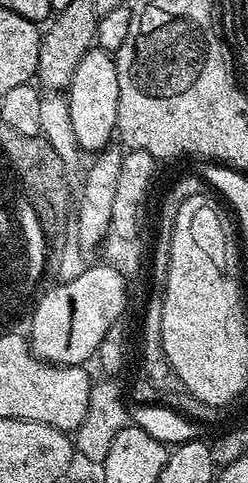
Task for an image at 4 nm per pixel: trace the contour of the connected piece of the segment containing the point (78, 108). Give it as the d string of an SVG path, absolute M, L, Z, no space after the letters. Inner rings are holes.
M95 45L81 57L73 81L65 88L65 98L69 109L69 121L73 121L73 133L80 148L90 153L98 153L108 146L116 134L117 121L117 69L112 52Z

